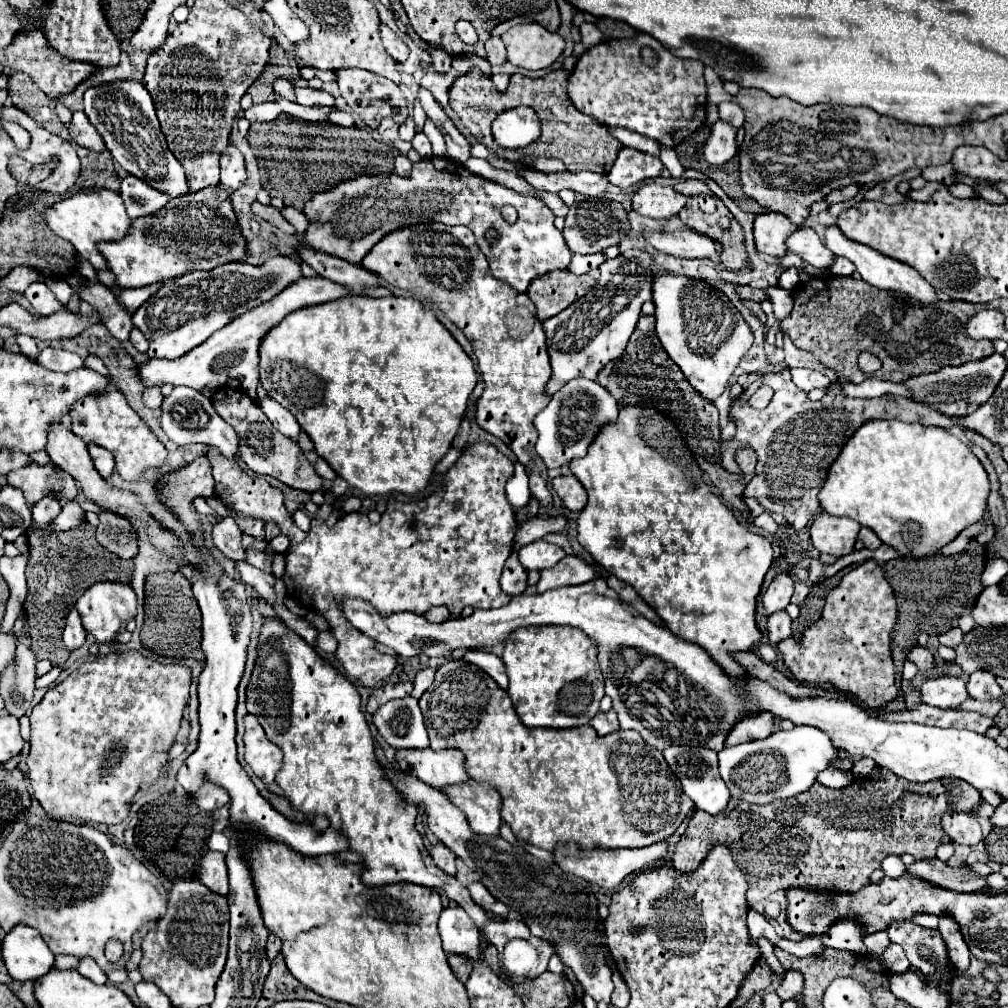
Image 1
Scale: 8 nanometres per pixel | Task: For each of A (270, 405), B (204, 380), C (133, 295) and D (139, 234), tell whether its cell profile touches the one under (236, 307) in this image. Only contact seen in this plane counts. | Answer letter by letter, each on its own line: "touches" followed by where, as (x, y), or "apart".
A: apart
B: touches (226, 324)
C: touches (150, 297)
D: touches (201, 269)

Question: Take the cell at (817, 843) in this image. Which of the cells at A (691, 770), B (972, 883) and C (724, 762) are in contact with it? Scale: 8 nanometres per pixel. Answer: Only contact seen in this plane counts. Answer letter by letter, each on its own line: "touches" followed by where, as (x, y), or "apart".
A: touches (713, 814)
B: touches (926, 858)
C: touches (771, 801)

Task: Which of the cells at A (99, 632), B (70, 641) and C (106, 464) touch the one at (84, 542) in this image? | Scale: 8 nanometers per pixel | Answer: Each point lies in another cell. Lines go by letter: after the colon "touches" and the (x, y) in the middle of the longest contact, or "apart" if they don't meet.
A: touches (100, 581)
B: touches (64, 627)
C: apart

